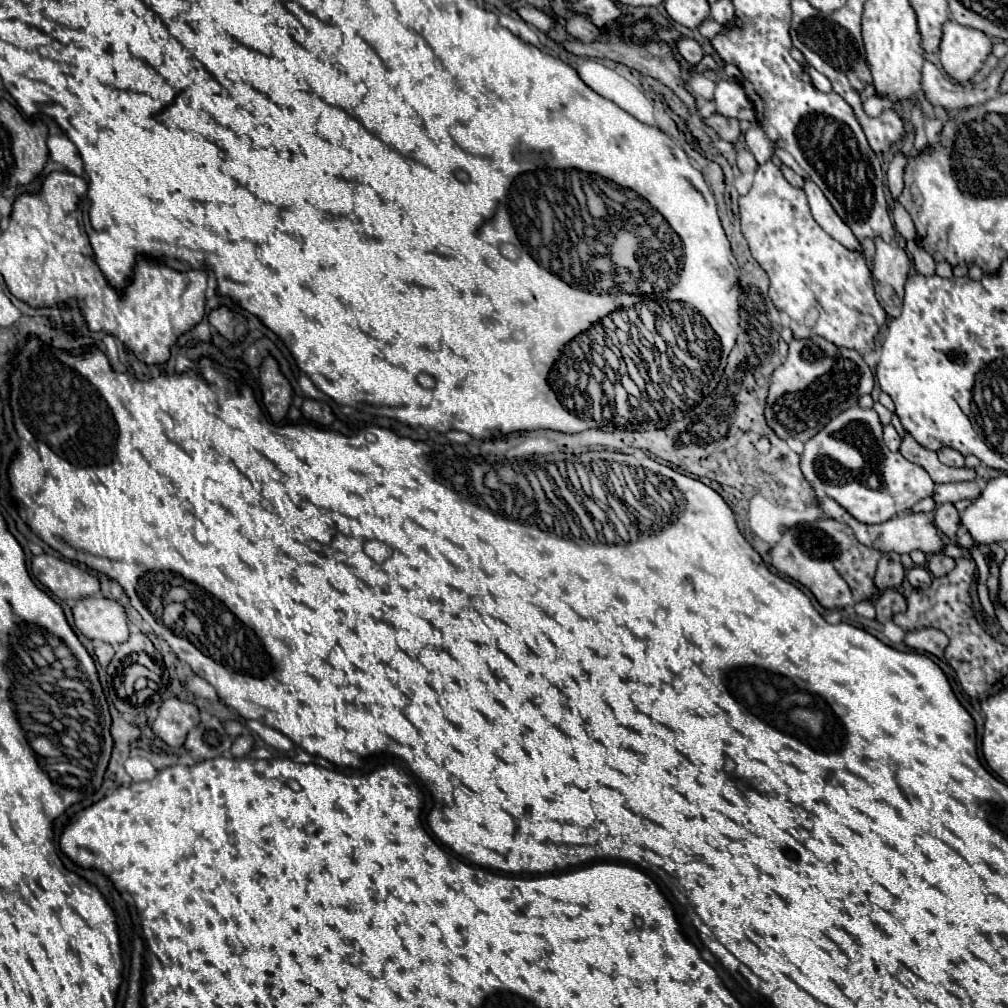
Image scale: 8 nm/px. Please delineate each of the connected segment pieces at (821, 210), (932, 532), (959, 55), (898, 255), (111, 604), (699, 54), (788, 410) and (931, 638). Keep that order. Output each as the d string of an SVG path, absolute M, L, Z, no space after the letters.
M807 180L805 182L805 194L807 194L809 206L811 206L811 212L813 212L813 218L817 220L817 224L829 236L833 236L839 244L843 244L847 250L861 252L861 242L855 238L851 228L837 216L837 212L833 210L833 206L825 198L825 194L819 190L819 186L815 182Z
M819 500L819 506L825 510L825 514L829 518L835 518L835 520L843 520L853 532L855 532L855 538L869 546L869 548L879 548L881 552L897 552L897 554L909 554L911 550L921 550L925 554L933 554L933 552L941 552L945 548L945 542L941 540L937 528L935 528L935 514L933 512L917 512L917 514L901 514L901 516L895 516L883 524L875 524L875 526L869 526L869 524L863 524L859 520L855 520L845 508L841 508L839 504L835 504L835 500Z
M947 20L941 40L941 64L955 82L969 82L991 54L991 38L975 28Z
M875 238L875 246L877 254L873 258L873 270L871 270L875 280L875 292L883 310L891 318L895 318L901 312L903 286L911 268L911 260L903 248L887 244L881 238Z
M103 596L81 598L73 606L73 616L75 626L91 640L103 640L117 646L129 638L127 614L117 600Z
M681 38L681 40L677 42L677 50L679 50L679 54L681 54L691 66L699 64L701 58L705 56L705 54L703 54L703 48L701 48L693 38Z
M817 336L817 340L791 340L787 360L771 376L765 418L779 438L787 440L793 432L793 438L807 442L823 428L823 424L855 406L863 394L873 390L873 386L875 376L859 352L839 348L821 336Z
M919 628L905 634L905 644L917 652L927 652L937 658L943 658L949 638L937 628Z

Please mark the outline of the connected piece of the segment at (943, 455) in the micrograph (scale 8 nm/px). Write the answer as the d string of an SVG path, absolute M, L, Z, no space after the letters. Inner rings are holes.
M945 446L945 448L941 448L937 454L939 454L939 460L941 460L943 464L947 464L947 466L957 466L957 468L961 468L961 466L965 464L963 454L961 454L961 452L957 452L955 448Z

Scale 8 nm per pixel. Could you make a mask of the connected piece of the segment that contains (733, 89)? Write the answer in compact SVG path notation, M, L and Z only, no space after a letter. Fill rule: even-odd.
M721 80L715 90L715 104L717 112L727 118L739 118L755 122L755 106L745 94L743 86L733 80Z

